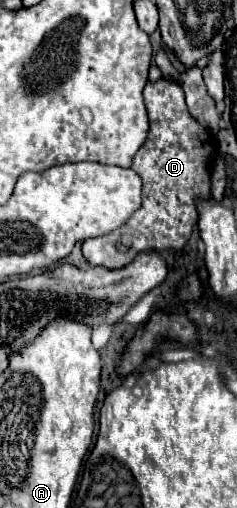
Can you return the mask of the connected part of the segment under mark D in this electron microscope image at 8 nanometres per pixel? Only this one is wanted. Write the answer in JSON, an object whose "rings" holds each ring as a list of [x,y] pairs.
{"rings":[[[169,80],[147,82],[143,98],[151,128],[145,144],[133,158],[133,170],[143,180],[143,204],[121,230],[115,230],[115,234],[83,242],[83,256],[95,266],[119,268],[127,266],[139,252],[181,250],[189,242],[199,220],[195,202],[211,198],[209,160],[215,152],[215,140],[189,116],[183,88]]]}

